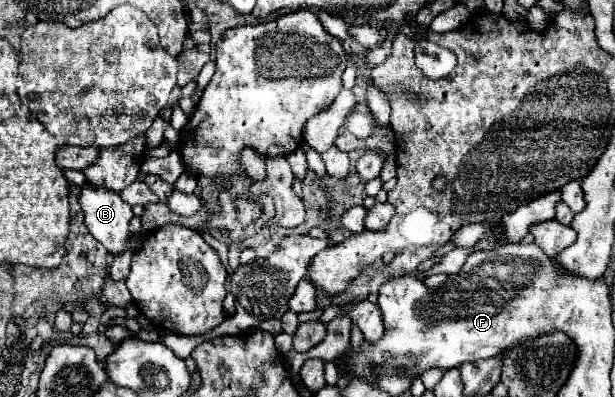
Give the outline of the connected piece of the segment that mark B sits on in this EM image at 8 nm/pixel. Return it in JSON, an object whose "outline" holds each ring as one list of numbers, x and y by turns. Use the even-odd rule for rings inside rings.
{"outline":[[83,186,79,204,85,212,87,230,113,254,119,256,127,250,131,232,129,222,133,218,131,206,121,200,119,194,103,188]]}

